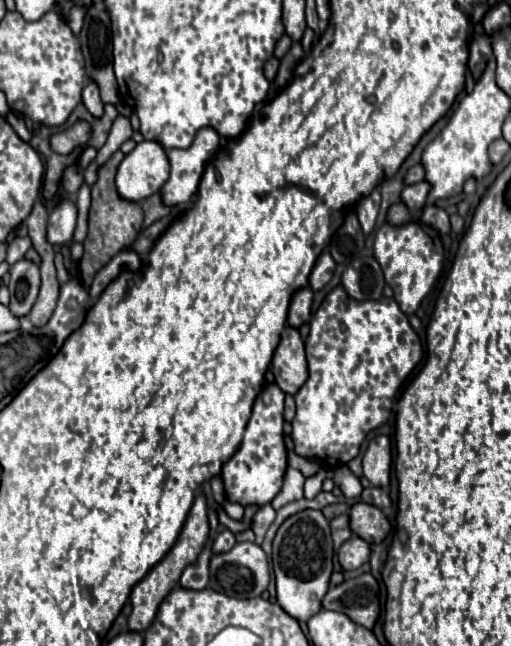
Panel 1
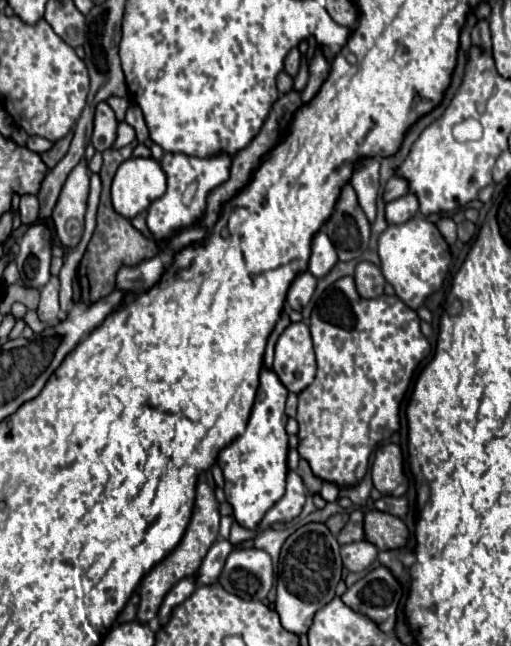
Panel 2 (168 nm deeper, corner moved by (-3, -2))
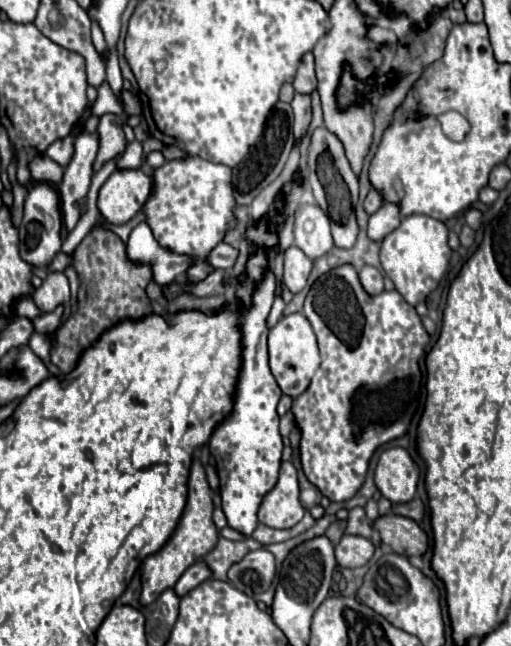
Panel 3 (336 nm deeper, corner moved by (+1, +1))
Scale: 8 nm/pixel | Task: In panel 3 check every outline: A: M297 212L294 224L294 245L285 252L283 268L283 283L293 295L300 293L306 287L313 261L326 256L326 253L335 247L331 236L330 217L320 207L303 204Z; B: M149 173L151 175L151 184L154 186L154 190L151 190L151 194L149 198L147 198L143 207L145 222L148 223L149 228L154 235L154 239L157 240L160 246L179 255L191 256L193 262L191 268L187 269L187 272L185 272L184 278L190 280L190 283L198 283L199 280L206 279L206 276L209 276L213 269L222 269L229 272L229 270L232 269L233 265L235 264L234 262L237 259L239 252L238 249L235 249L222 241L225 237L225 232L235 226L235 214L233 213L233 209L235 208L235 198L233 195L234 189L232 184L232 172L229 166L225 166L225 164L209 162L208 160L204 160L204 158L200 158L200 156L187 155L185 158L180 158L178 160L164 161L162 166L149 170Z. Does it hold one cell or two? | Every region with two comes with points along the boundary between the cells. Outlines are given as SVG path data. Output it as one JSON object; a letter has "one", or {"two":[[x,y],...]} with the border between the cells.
{"A":{"two":[[294,245],[304,253],[313,260]]},"B":{"two":[[221,240],[204,259],[213,268]]}}

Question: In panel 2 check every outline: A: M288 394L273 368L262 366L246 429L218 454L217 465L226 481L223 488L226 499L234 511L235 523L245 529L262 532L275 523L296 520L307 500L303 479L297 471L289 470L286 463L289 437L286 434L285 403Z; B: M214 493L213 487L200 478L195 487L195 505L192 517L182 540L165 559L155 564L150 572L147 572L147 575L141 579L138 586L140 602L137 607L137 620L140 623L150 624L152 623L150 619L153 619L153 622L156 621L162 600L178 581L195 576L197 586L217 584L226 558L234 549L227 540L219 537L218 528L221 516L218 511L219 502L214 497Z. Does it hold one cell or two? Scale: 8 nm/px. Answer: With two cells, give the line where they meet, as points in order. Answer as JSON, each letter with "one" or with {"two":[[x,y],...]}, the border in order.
{"A":{"two":[[289,470],[286,473],[283,494],[263,515],[257,525],[257,529]]},"B":{"two":[[219,539],[205,552],[195,576]]}}

